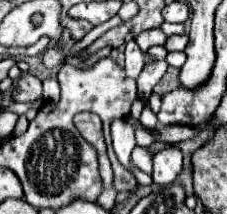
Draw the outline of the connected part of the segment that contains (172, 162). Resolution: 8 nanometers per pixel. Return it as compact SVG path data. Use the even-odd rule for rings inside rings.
M167 146L153 156L153 178L159 186L169 186L177 180L181 172L181 150L177 146Z

